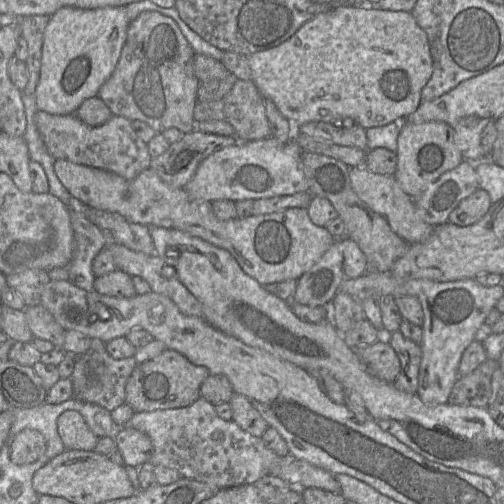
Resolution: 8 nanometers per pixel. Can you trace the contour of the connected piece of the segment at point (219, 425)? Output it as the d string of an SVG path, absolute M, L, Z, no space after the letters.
M202 397L187 407L135 412L125 427L135 428L150 438L153 448L149 467L175 469L182 477L219 489L253 484L283 460L264 445L261 437L251 435L233 420L219 417L215 405Z

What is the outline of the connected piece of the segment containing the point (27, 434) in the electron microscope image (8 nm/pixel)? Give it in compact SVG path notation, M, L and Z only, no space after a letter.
M23 429L8 441L10 460L16 465L37 461L46 451L44 436L37 430Z

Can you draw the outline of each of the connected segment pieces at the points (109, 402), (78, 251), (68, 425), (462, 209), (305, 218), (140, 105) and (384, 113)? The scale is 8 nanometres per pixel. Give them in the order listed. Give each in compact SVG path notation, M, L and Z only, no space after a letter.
M92 339L91 346L80 357L87 366L88 382L76 397L108 411L125 403L125 387L138 364L136 359L114 359L107 352L105 343L99 339Z
M69 210L74 241L71 260L63 267L48 271L50 280L64 280L90 291L95 275L92 263L110 241L110 230L101 230L84 213Z
M66 410L59 415L57 430L67 450L94 451L99 440L84 417L75 410Z
M478 188L460 201L450 213L448 222L458 226L469 226L479 221L491 206L492 202L489 193Z
M55 159L53 167L59 181L71 196L87 205L88 208L119 214L133 223L176 229L201 238L214 246L229 251L242 270L263 286L286 280L297 280L321 258L336 240L326 227L317 226L311 221L305 208L289 208L271 214L220 220L214 215L210 202L195 200L184 188L169 187L150 167L131 181L113 172L62 159Z
M153 10L142 11L130 21L126 41L117 65L100 87L98 96L111 110L112 115L125 117L131 122L141 120L153 128L156 133L162 133L171 127L179 129L183 134L192 132L196 130L197 125L193 112L200 85L193 69L194 55L194 49L171 17Z
M340 3L304 23L283 43L249 55L248 63L263 98L271 100L294 126L324 121L341 128L356 124L368 129L403 122L422 102L422 90L433 73L428 36L411 12Z

